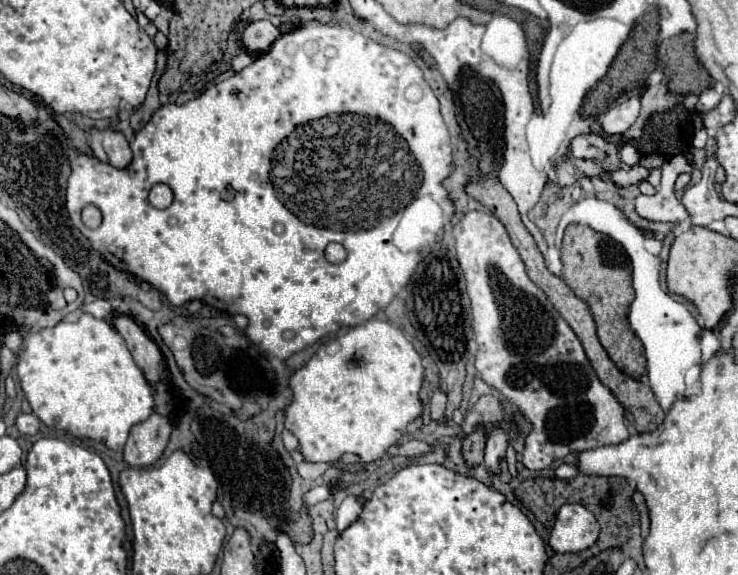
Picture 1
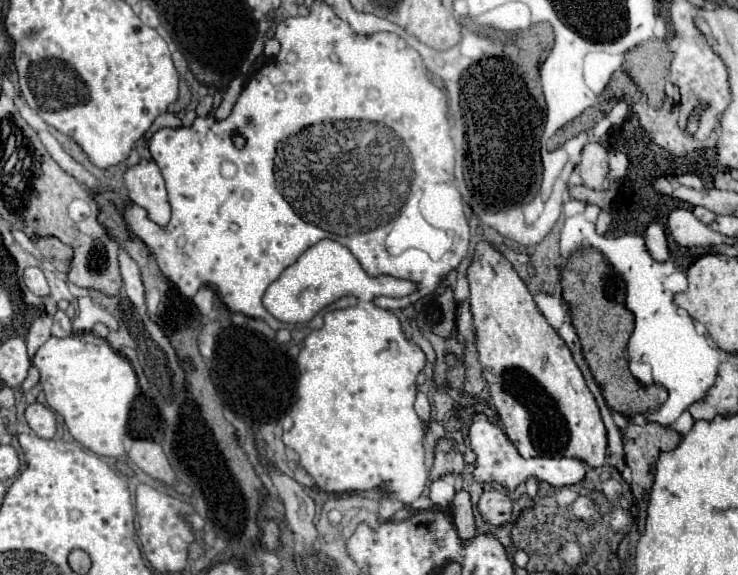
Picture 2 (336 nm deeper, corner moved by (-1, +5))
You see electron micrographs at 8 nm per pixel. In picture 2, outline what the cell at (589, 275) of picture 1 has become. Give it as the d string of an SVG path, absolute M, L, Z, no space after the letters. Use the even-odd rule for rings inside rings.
M586 248L582 252L574 252L568 258L562 270L562 298L564 302L570 304L572 324L580 336L584 358L592 370L594 380L602 390L602 396L606 398L606 404L628 418L658 408L668 398L668 390L660 384L650 384L646 388L642 382L638 382L632 376L628 362L622 356L628 338L634 330L634 314L626 308L624 280L608 264L602 252L594 248ZM582 276L584 280L580 280ZM580 292L584 294L580 296Z

